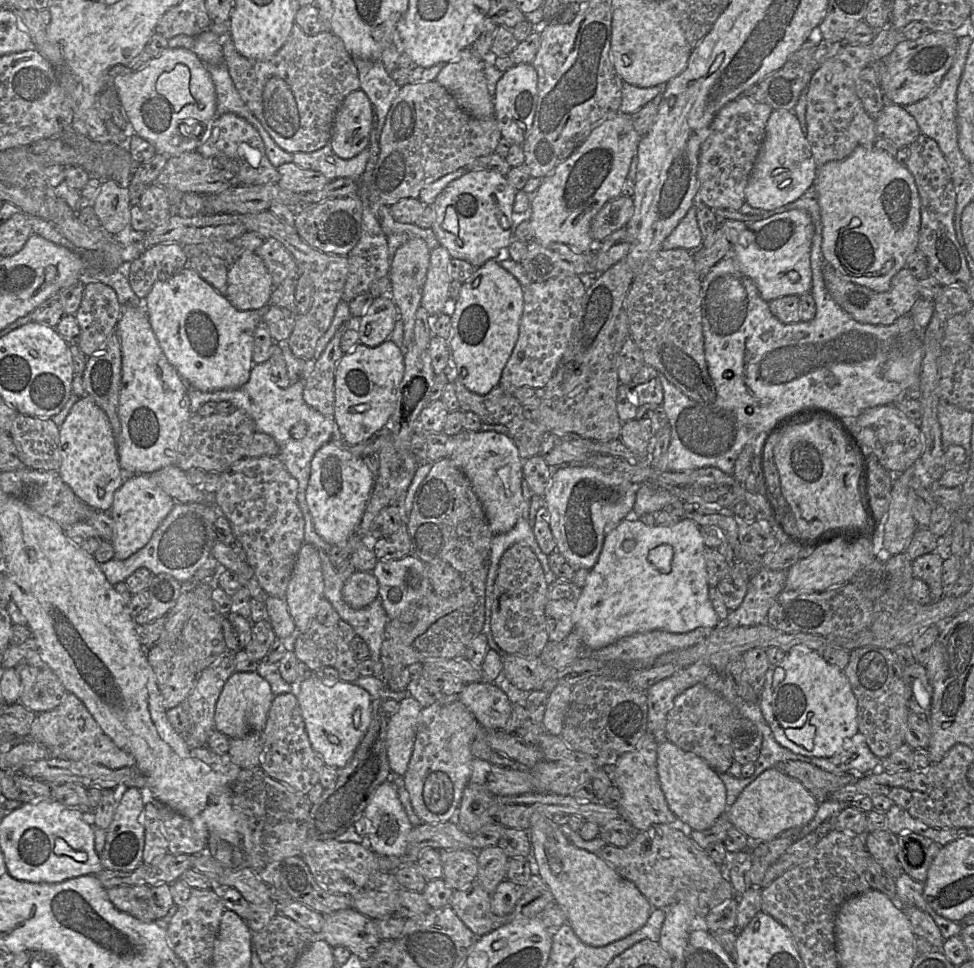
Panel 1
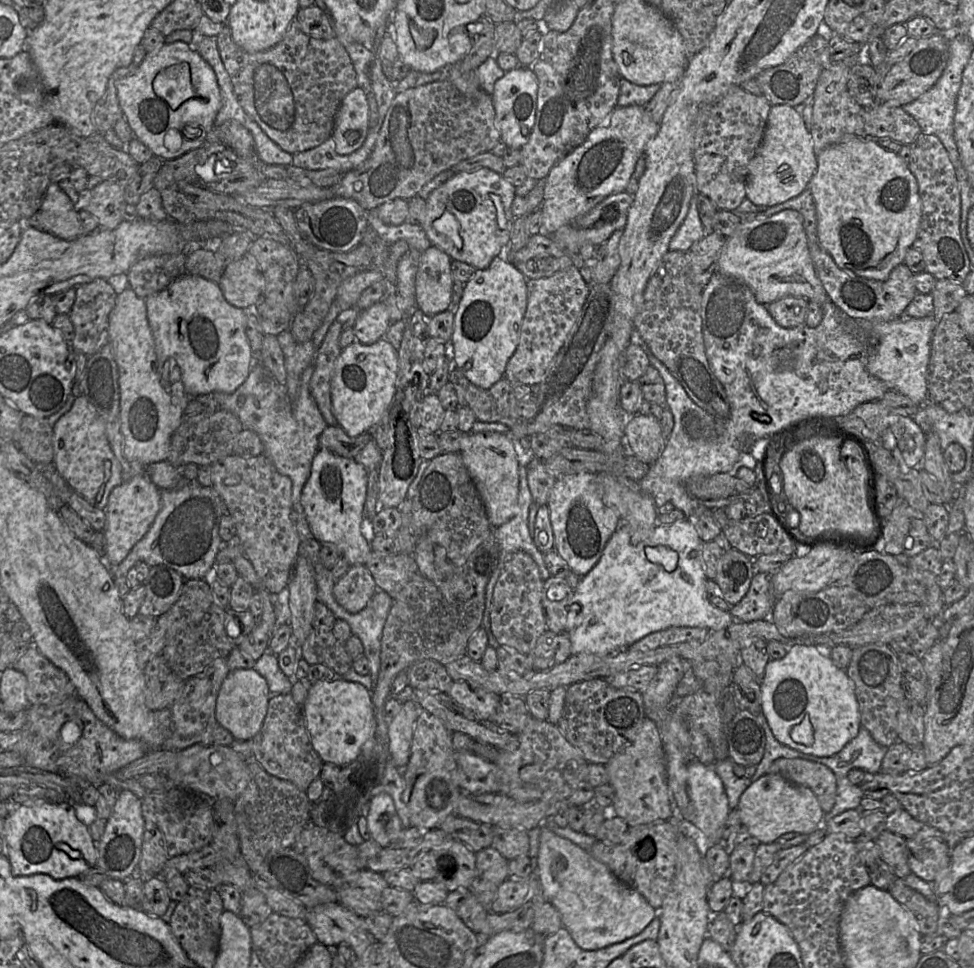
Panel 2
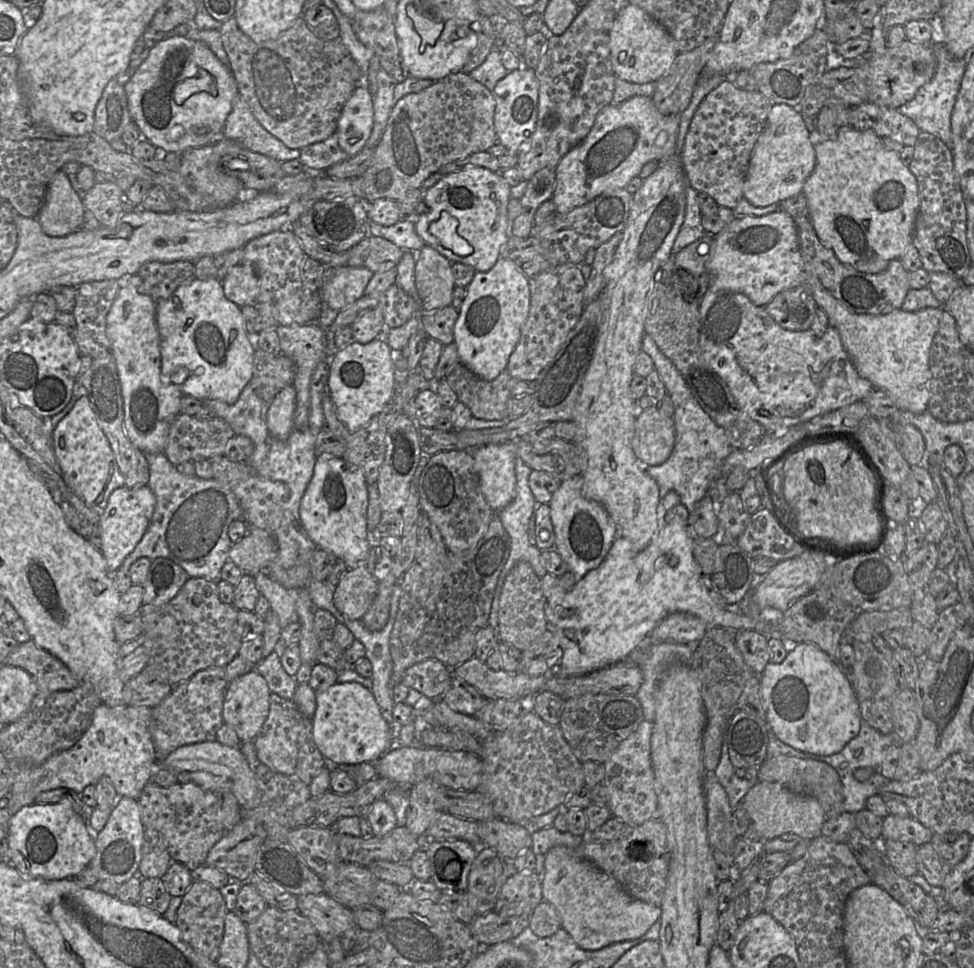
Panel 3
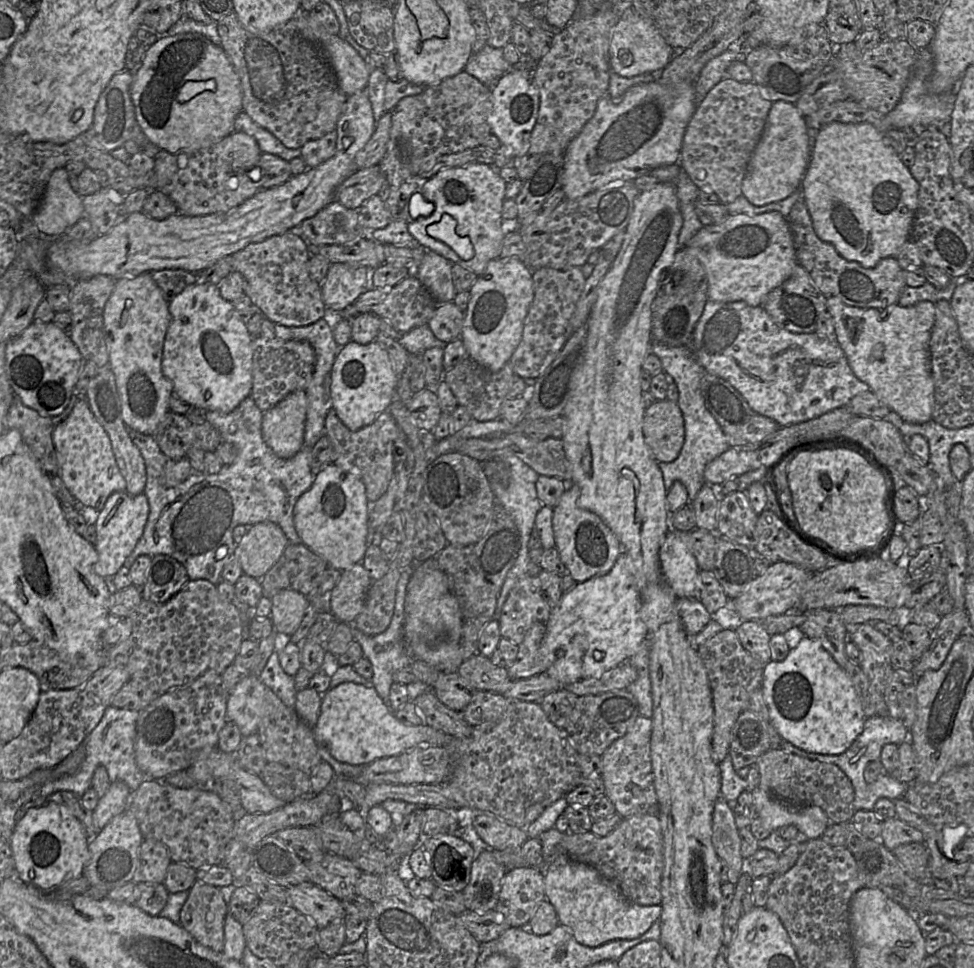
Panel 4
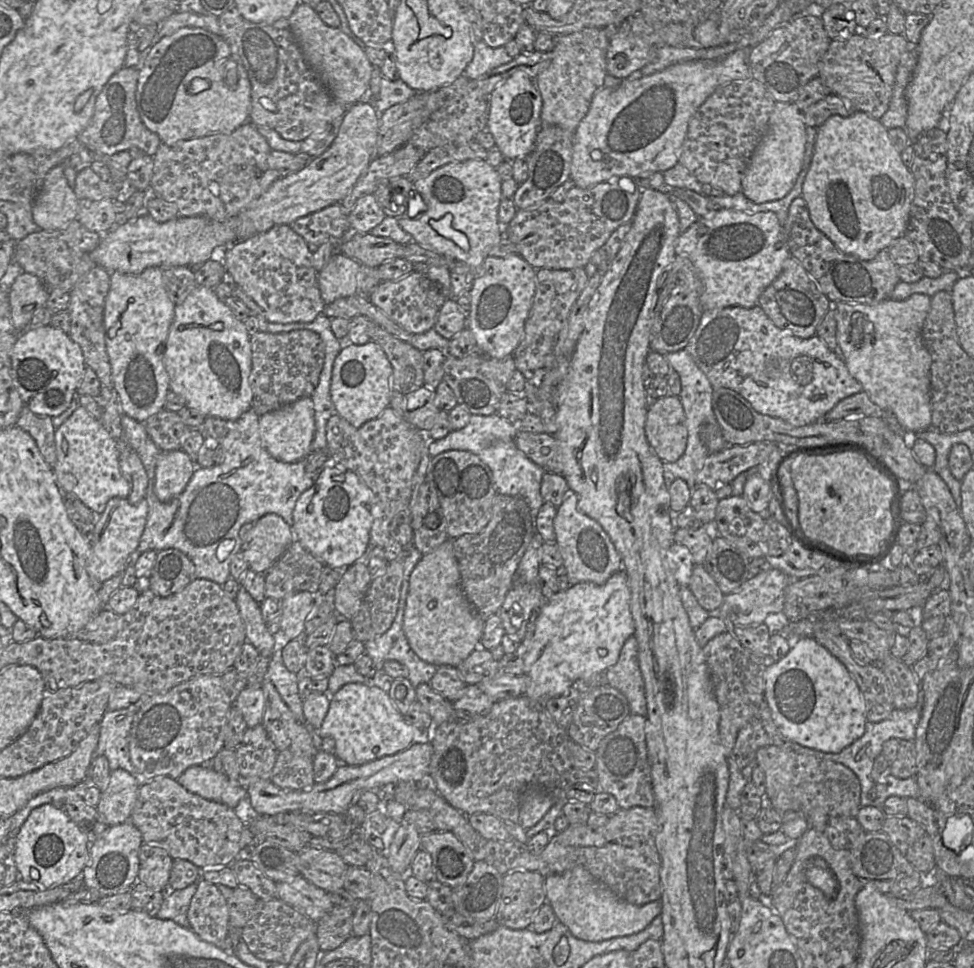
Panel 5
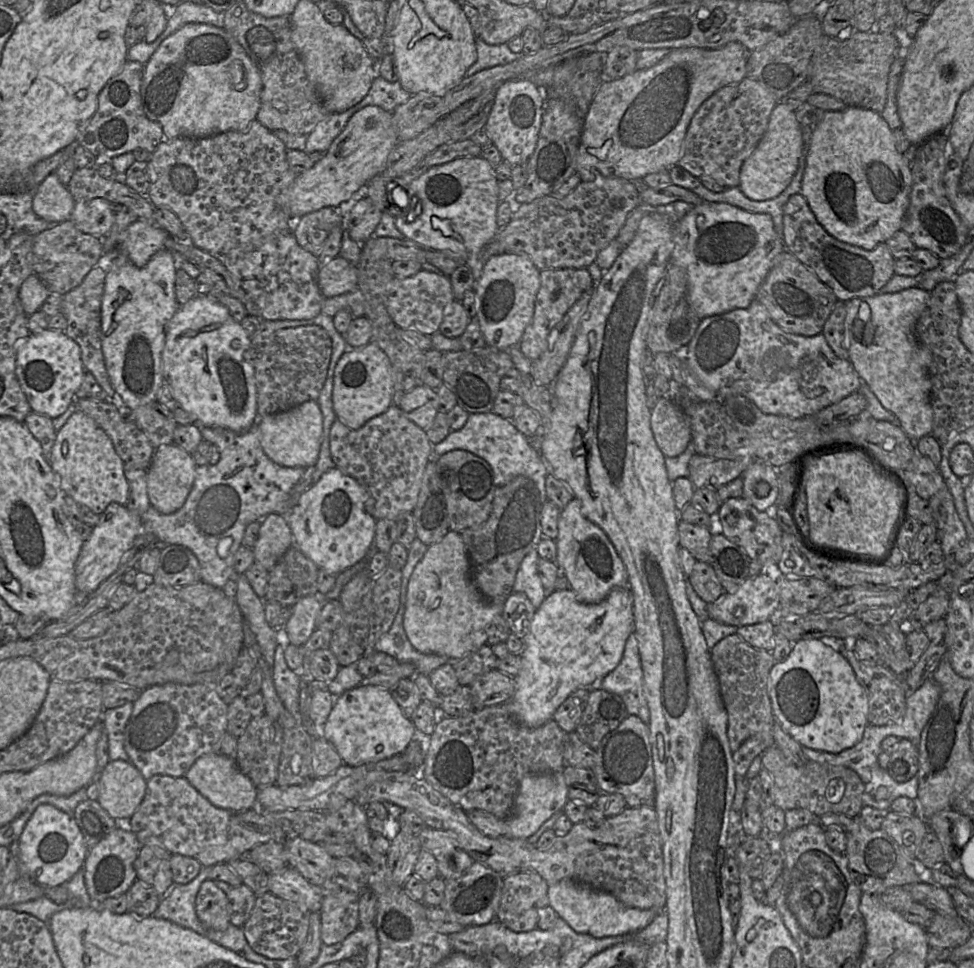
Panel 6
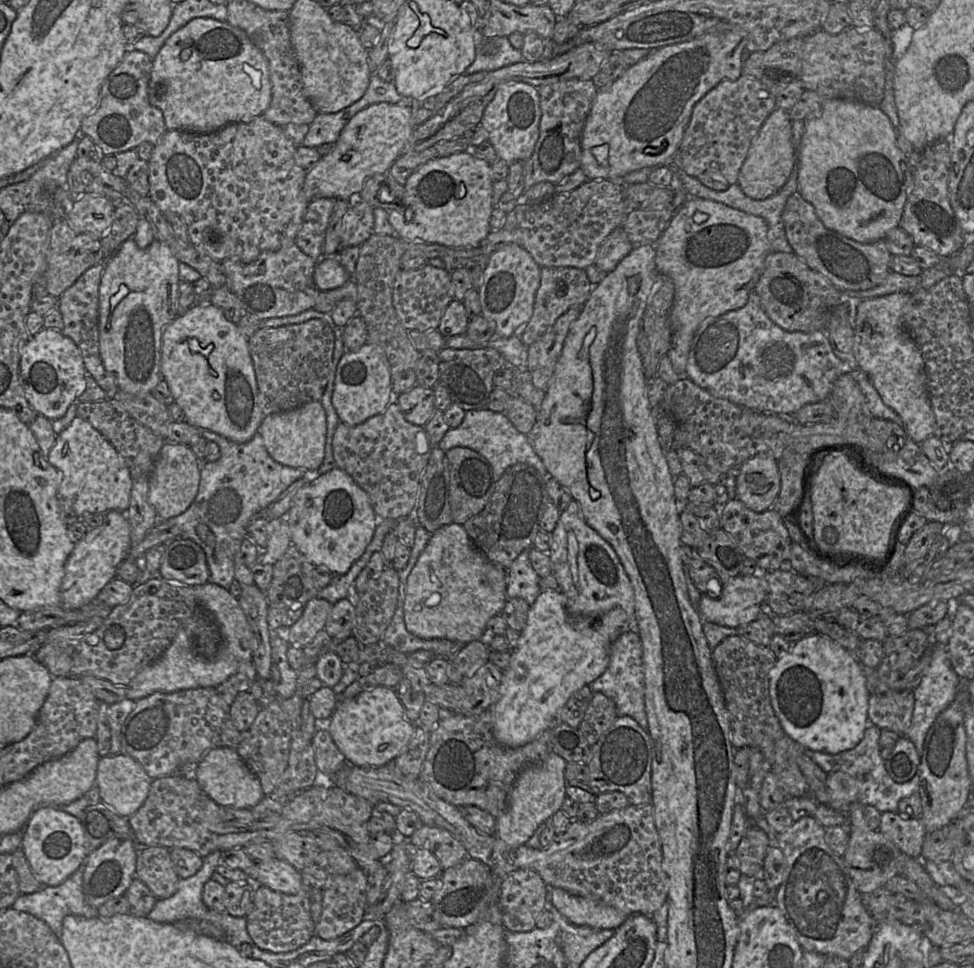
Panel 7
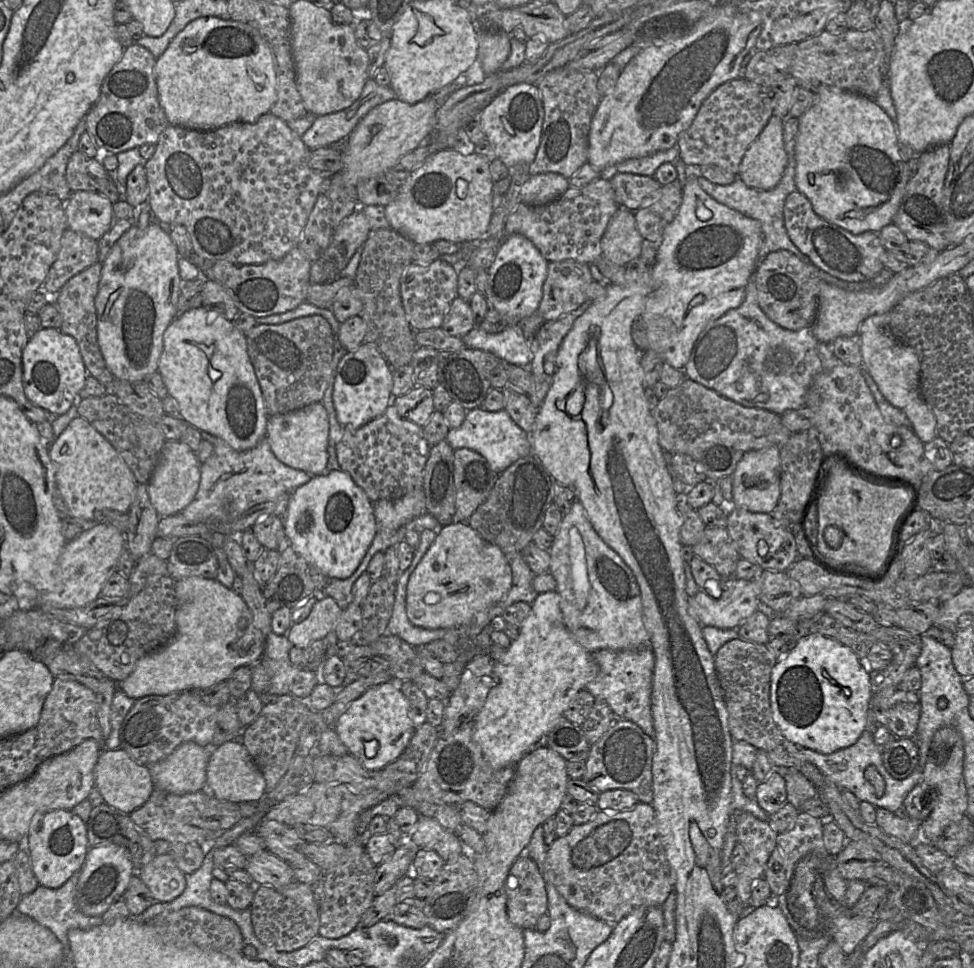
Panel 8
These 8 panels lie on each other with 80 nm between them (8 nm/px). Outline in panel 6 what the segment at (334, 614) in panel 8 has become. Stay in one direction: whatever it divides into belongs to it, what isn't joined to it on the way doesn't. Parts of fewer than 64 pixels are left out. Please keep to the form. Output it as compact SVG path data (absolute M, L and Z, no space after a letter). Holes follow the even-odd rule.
M320 595L301 598L291 607L291 616L284 630L290 644L303 646L316 629L316 618L323 607Z

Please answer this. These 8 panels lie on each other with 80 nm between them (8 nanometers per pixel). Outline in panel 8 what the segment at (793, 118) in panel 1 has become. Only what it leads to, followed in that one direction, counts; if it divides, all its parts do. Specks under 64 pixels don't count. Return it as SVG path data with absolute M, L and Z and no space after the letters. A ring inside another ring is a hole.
M772 115L746 150L737 175L746 186L767 191L780 181L787 165L783 123L783 119Z

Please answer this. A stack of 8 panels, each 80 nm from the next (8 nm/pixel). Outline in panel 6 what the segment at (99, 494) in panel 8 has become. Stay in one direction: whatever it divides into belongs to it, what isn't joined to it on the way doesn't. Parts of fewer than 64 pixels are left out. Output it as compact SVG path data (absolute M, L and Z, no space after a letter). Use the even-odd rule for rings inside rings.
M81 410L74 412L57 432L49 464L59 474L65 494L95 514L101 515L112 502L121 505L128 502L129 483L124 474L124 462L106 432Z

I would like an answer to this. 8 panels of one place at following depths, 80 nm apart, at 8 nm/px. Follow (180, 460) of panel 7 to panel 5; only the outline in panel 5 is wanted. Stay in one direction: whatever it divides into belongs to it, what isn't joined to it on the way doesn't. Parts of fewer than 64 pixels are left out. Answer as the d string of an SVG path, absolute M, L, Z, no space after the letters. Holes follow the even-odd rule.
M182 449L161 451L156 462L154 493L161 502L169 502L183 492L196 468Z

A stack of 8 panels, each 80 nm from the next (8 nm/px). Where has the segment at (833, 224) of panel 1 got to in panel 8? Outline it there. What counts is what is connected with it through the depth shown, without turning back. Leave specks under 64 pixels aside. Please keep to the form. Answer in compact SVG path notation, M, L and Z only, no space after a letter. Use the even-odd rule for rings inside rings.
M820 87L815 93L812 105L798 118L798 130L795 138L795 185L796 190L804 195L811 203L814 213L825 221L832 223L848 232L858 235L866 231L878 233L884 226L893 223L909 178L909 168L902 159L897 139L897 125L893 124L889 116L880 108L874 99L837 88Z

